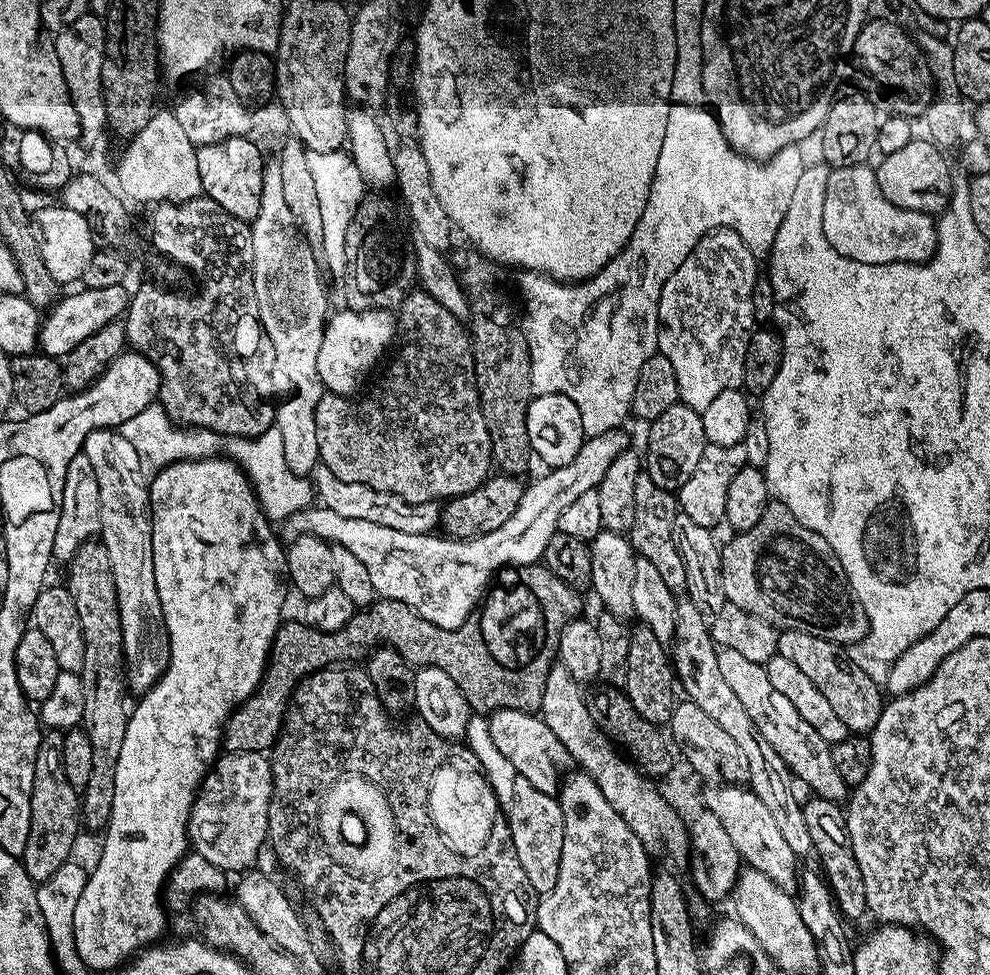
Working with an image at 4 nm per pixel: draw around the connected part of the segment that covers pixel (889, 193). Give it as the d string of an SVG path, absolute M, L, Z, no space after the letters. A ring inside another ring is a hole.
M914 138L910 142L906 142L906 146L902 146L902 150L894 150L894 154L883 157L879 161L881 164L875 165L876 181L882 190L882 194L899 208L918 210L929 214L943 213L944 209L952 203L954 175L953 169L948 169L948 160L943 155L945 153L928 138L923 138L923 140Z

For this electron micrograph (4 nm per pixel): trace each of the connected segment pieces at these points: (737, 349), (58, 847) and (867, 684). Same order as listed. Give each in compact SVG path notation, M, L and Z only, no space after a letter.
M715 228L670 274L658 302L658 352L672 365L679 401L704 412L723 390L744 383L746 346L756 330L752 292L760 275L758 258L734 230Z
M48 730L40 737L38 758L34 758L34 786L30 798L30 834L26 838L26 850L22 863L26 874L34 882L48 880L63 864L69 863L71 846L75 836L82 831L80 796L78 789L66 782L62 770L62 742L64 732Z
M785 628L778 635L777 653L794 662L814 686L830 702L834 714L847 726L849 733L870 734L878 722L886 703L885 693L876 685L876 680L864 668L859 668L852 660L843 656L841 645L830 642L826 638L818 638L814 634L806 634L802 630Z

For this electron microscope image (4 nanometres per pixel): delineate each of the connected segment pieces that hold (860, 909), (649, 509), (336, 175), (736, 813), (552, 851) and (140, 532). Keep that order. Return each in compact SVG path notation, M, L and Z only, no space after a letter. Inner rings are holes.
M812 798L809 804L803 805L806 814L806 827L810 829L810 838L814 838L816 860L822 869L822 874L832 891L832 899L836 901L837 909L845 921L860 920L869 915L866 902L866 886L862 882L862 870L858 870L858 858L854 858L852 843L848 837L848 830L841 815L842 808L839 803L831 800Z
M640 473L634 485L634 524L631 526L628 537L633 551L639 557L654 564L668 588L675 594L680 594L687 589L688 571L673 538L673 524L676 515L678 515L677 497L655 485L647 473Z
M341 150L338 152L330 152L328 154L318 154L317 152L311 153L309 155L309 166L310 171L312 174L314 174L314 181L315 181L315 191L318 194L319 199L319 209L322 210L322 221L323 221L323 249L325 251L324 257L323 257L323 263L326 265L328 263L328 268L330 271L333 272L334 275L336 275L336 278L343 277L344 271L346 270L346 230L347 226L350 225L350 220L352 217L354 217L354 212L357 210L360 202L362 199L364 199L366 195L366 185L364 183L364 179L362 178L362 174L358 174L358 166L354 166L354 162L352 161L351 155L347 151Z
M716 784L705 789L703 793L703 805L705 809L714 812L717 820L722 828L728 833L728 837L734 848L737 850L741 861L749 868L761 871L770 878L771 882L776 883L782 890L788 893L795 893L798 888L798 871L796 872L796 864L798 858L794 854L794 850L790 850L790 845L786 843L786 838L781 833L780 828L774 822L774 817L770 814L770 810L766 810L766 806L762 803L762 798L755 796L749 787L740 784Z
M516 775L514 802L510 802L506 815L514 850L518 854L518 862L522 862L522 870L526 870L526 878L530 878L533 893L543 894L554 890L554 882L558 882L562 842L564 841L562 806L559 799L550 794L542 794L542 790L530 786L526 778Z
M100 428L91 432L82 451L90 458L98 478L98 502L102 502L98 539L110 554L116 597L120 603L122 638L128 636L128 652L124 655L126 688L129 693L143 694L160 681L160 675L168 665L168 631L164 628L158 586L154 586L149 485L143 480L138 450L122 438L119 430Z

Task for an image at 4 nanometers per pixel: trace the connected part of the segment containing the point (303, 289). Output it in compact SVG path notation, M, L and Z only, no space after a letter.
M276 158L269 159L264 165L264 177L262 178L262 206L258 210L258 214L250 222L252 230L252 258L250 261L250 271L252 273L252 289L254 290L254 298L258 306L258 314L260 316L260 325L264 327L264 334L270 338L270 346L274 346L274 370L272 377L274 378L274 396L278 403L275 405L276 418L274 427L282 430L282 451L286 453L286 466L290 466L290 470L294 470L294 474L299 476L308 476L315 470L317 464L320 463L320 447L318 446L318 434L316 433L316 407L320 401L320 397L325 395L326 389L324 383L320 381L318 374L318 350L322 343L325 323L330 316L328 310L328 296L324 293L324 280L320 277L321 265L318 259L311 253L310 246L304 237L303 230L297 223L297 219L286 206L285 195L282 194L281 171L279 170L279 162Z

